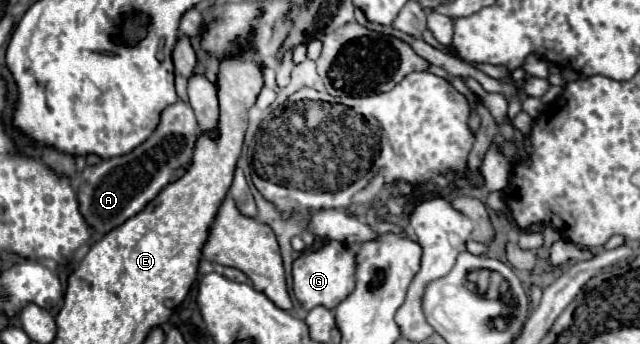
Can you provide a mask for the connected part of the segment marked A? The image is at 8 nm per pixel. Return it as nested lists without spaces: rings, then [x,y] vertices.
[[[177,101],[161,111],[157,129],[131,153],[105,159],[93,167],[85,167],[79,175],[77,201],[87,225],[97,235],[105,235],[145,209],[145,205],[153,201],[163,187],[177,179],[179,169],[191,161],[197,139],[199,129],[191,105]]]

